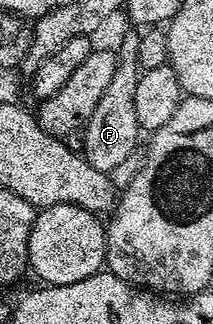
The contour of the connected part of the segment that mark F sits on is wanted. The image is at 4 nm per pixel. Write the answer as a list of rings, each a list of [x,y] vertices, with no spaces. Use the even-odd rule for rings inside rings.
[[[136,33],[129,34],[121,42],[121,47],[116,47],[117,67],[115,68],[115,76],[111,76],[111,84],[107,84],[106,91],[103,92],[102,99],[99,104],[95,104],[95,112],[91,112],[91,116],[85,121],[83,127],[83,135],[85,134],[85,150],[83,149],[83,157],[91,163],[95,168],[106,172],[114,172],[133,154],[133,149],[137,146],[137,134],[142,133],[141,126],[135,120],[135,84],[139,67],[137,65],[137,57],[139,56],[139,37]]]

